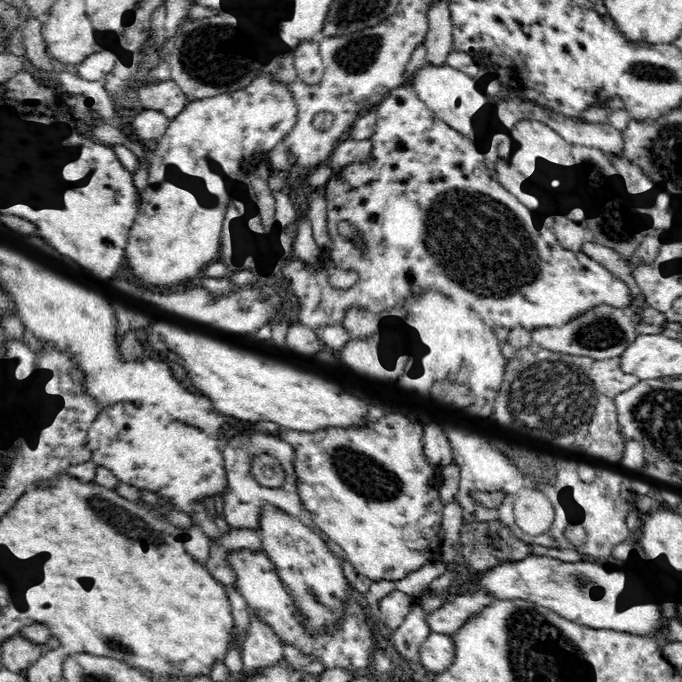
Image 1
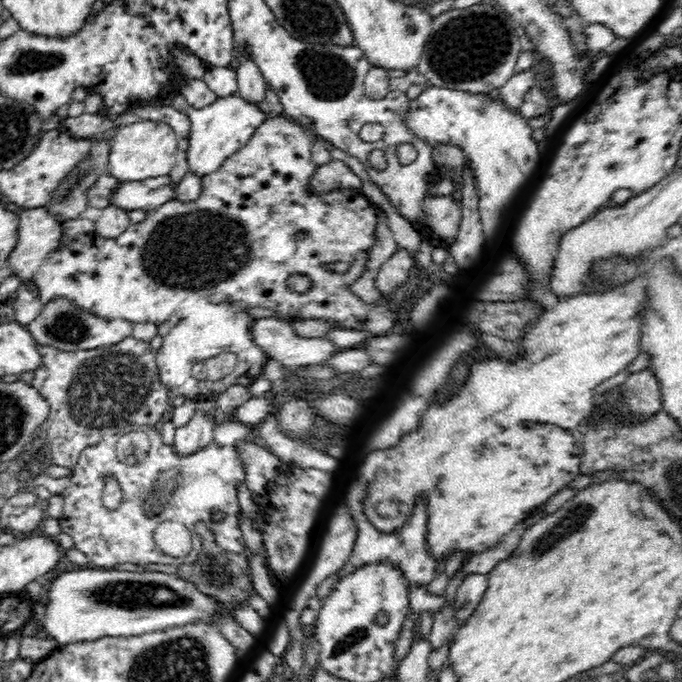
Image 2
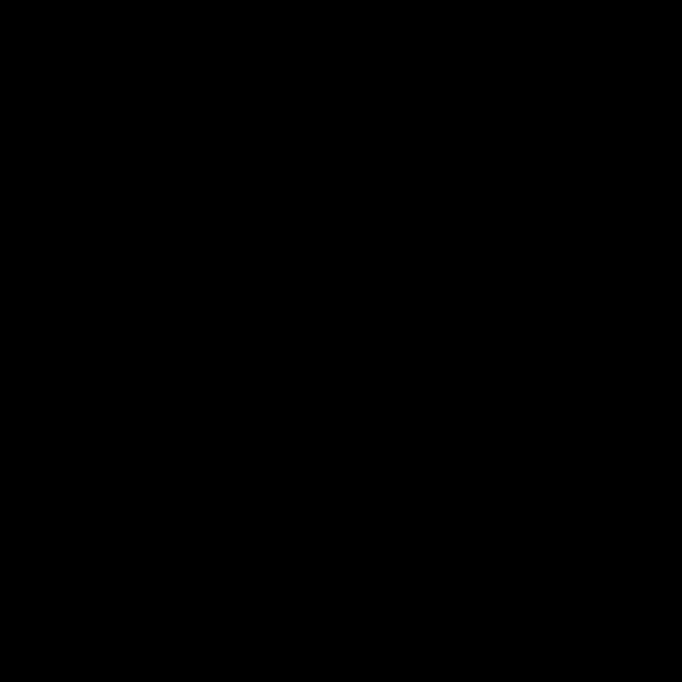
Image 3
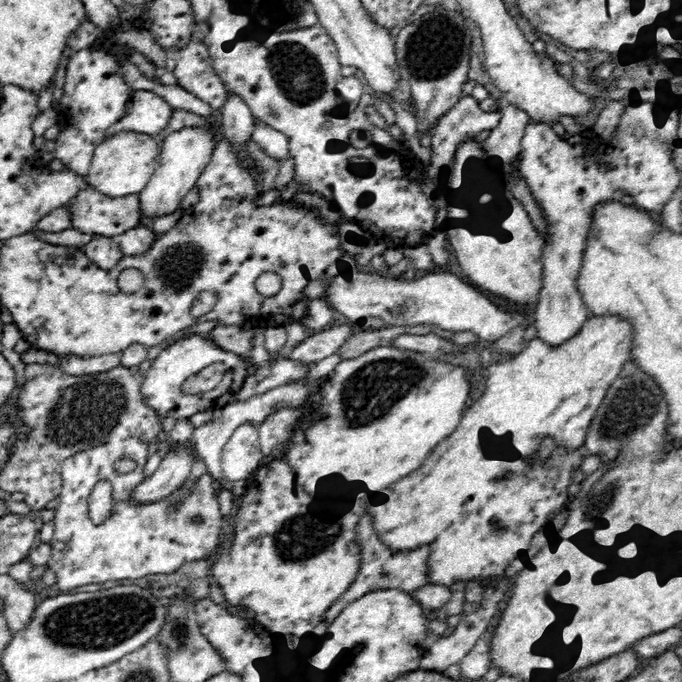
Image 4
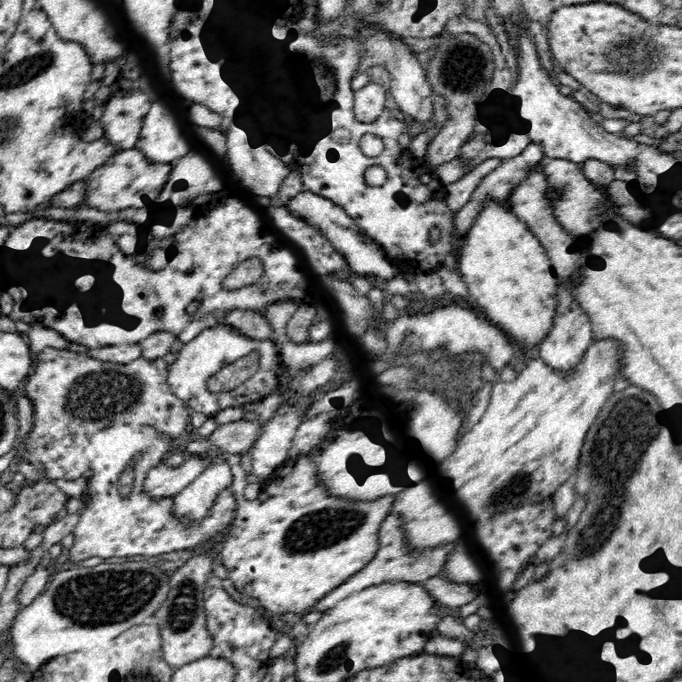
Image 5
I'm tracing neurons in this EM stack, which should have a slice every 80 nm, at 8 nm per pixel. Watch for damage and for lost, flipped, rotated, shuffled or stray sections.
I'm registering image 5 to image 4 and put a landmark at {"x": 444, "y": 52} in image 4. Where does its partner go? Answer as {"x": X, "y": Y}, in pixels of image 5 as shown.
{"x": 476, "y": 72}

